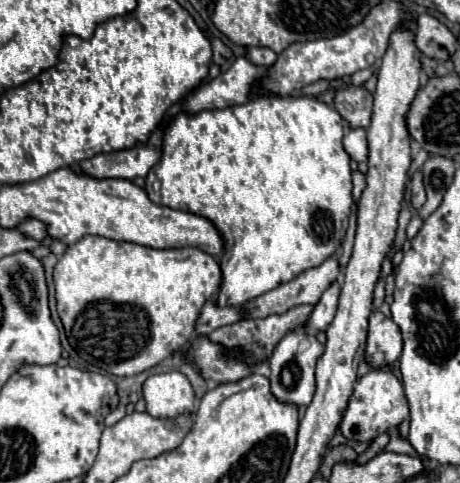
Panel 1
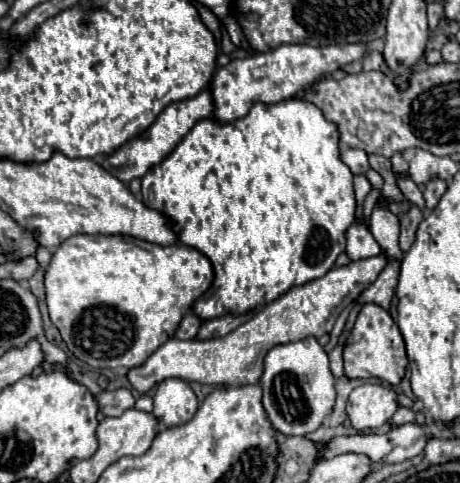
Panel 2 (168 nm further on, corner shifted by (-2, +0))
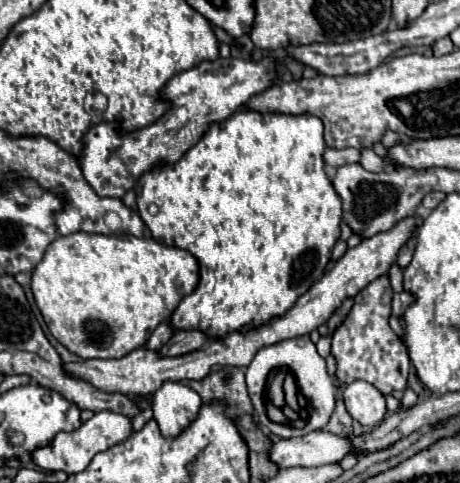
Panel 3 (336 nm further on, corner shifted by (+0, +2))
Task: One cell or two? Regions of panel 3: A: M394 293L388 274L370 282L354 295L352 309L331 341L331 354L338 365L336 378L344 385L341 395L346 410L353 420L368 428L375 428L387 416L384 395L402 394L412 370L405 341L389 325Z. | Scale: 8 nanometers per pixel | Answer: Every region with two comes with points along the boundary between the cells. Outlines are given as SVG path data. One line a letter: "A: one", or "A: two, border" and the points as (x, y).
A: two, border (344, 386), (352, 381), (361, 379), (371, 383), (383, 395)

